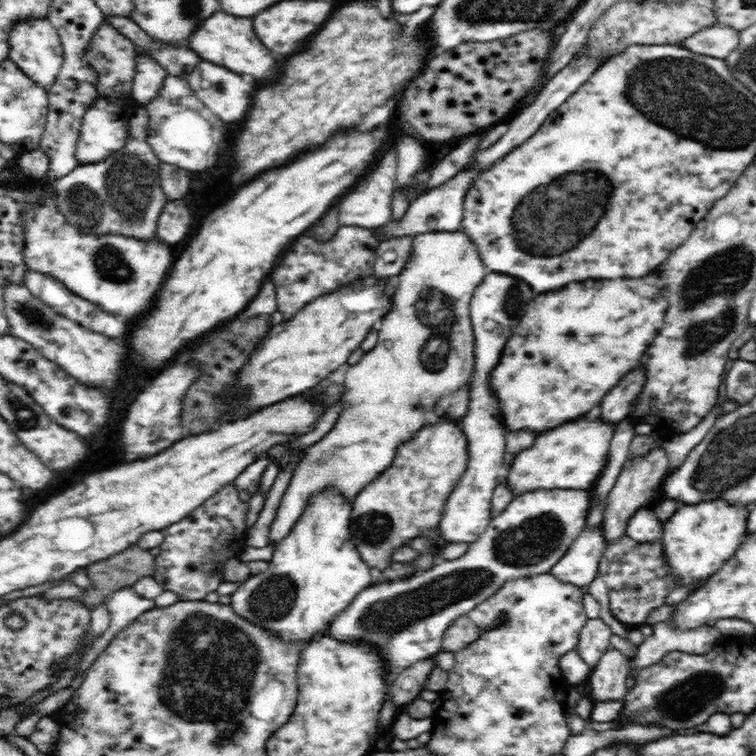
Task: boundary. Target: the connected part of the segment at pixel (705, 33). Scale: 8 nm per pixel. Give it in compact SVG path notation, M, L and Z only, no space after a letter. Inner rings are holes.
M714 24L681 40L679 45L694 54L724 59L736 48L738 41L738 30Z

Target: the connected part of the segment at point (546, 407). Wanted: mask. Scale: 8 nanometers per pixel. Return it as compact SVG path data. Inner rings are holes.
M646 276L638 280L612 280L604 286L572 286L572 290L560 290L558 294L544 293L544 298L536 296L528 304L528 312L513 330L513 335L505 344L498 366L492 370L490 390L496 394L500 404L500 418L508 432L530 430L534 434L544 434L564 422L573 422L587 414L595 413L592 408L602 400L620 380L628 374L644 346L652 342L664 324L663 318L668 308L666 294L658 288L658 276Z

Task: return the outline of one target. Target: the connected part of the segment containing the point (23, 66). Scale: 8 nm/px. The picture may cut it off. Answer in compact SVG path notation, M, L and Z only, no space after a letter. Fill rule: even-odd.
M50 20L36 22L36 26L20 26L20 30L16 30L16 38L12 38L12 50L9 50L8 58L18 65L25 76L48 94L48 90L52 90L52 84L58 78L60 66L63 66L62 41Z

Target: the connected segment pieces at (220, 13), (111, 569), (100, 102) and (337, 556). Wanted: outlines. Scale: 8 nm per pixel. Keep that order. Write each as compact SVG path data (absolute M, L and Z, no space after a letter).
M216 10L207 19L198 23L187 40L189 48L204 61L218 63L220 66L240 74L250 74L256 80L268 78L268 70L276 66L276 60L264 46L260 46L260 40L252 28L251 17L238 17L224 10Z
M134 544L126 550L92 563L86 568L88 569L86 574L94 584L95 594L74 600L93 609L100 604L105 604L106 596L116 590L133 587L144 576L154 576L155 556L149 550Z
M104 21L93 32L88 46L83 52L85 64L96 72L97 98L85 110L80 128L79 142L76 142L77 163L98 163L120 152L125 147L128 136L128 120L139 103L130 95L136 74L137 46L111 22Z
M324 498L312 506L312 514L296 526L296 534L280 546L280 554L269 561L269 570L250 576L231 595L232 611L250 622L261 626L286 643L308 643L327 635L328 624L335 620L365 587L374 584L374 573L357 552L349 536L349 518L353 506L340 506L336 498Z

